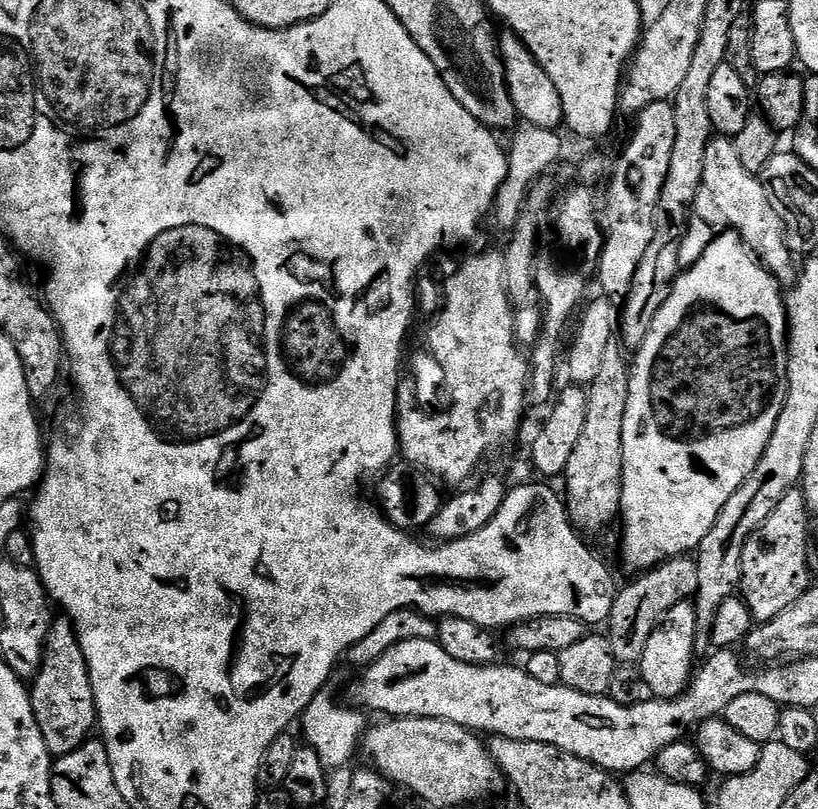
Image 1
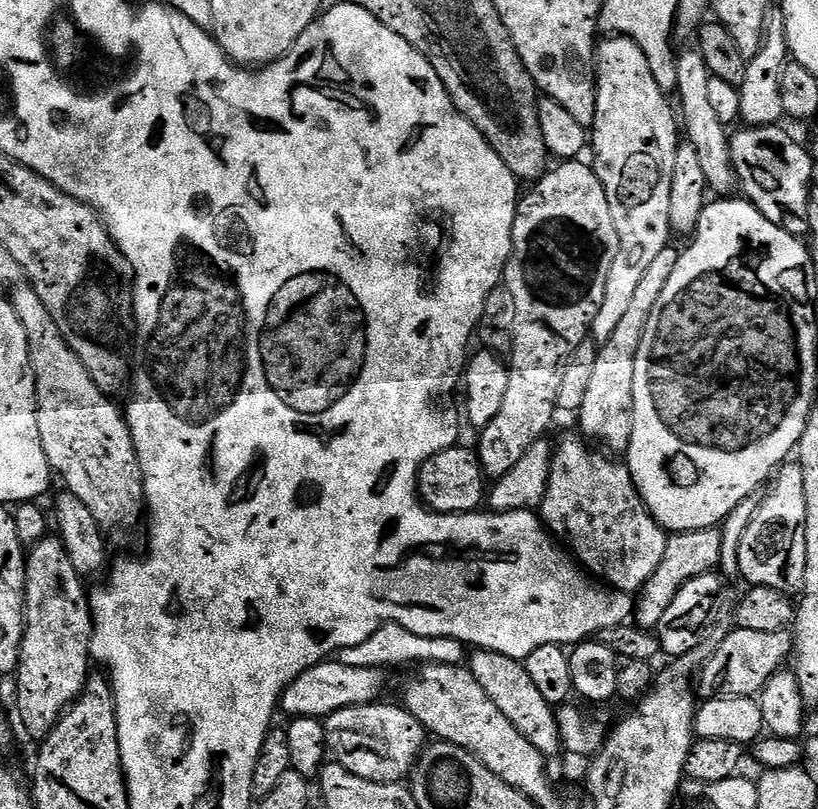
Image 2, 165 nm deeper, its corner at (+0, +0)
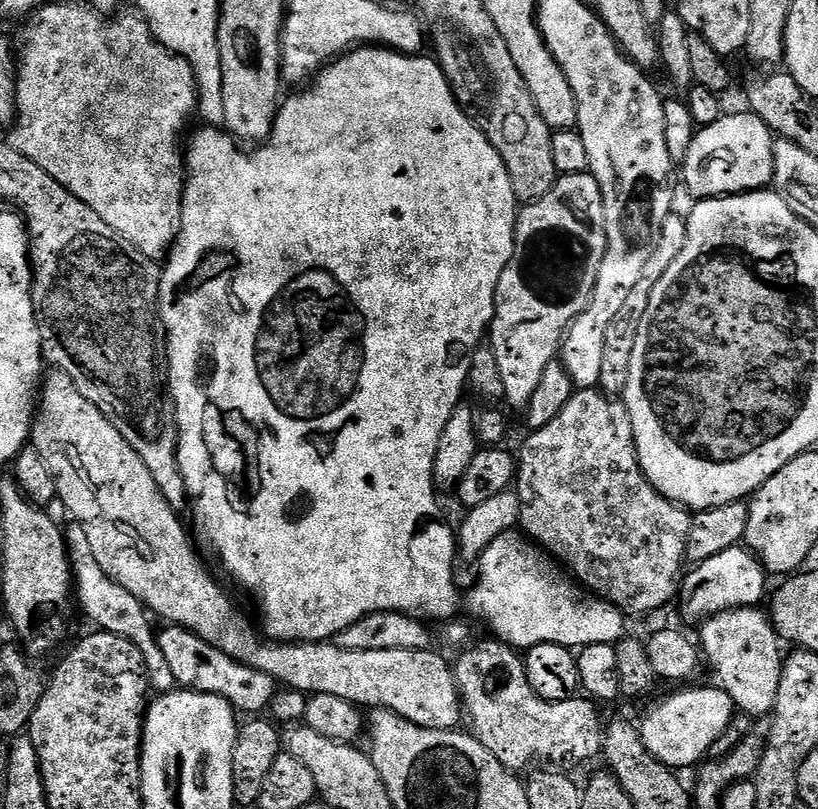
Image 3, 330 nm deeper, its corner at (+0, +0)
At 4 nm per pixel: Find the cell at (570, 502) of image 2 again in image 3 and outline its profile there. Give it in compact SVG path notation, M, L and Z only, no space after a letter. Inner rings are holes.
M581 388L573 391L570 402L566 402L566 406L562 406L562 410L558 413L558 418L554 418L554 422L535 429L531 435L532 437L521 446L520 452L518 451L518 467L514 481L514 491L520 498L519 527L522 529L523 535L543 548L549 556L559 561L589 593L599 596L601 600L607 600L625 614L633 612L634 615L640 616L643 612L656 612L659 608L666 607L671 600L673 603L678 596L678 581L685 571L688 535L692 529L693 517L690 515L689 509L672 504L665 496L658 494L658 490L654 490L654 486L650 486L646 474L640 468L640 459L634 442L634 430L628 417L628 409L624 407L623 403L619 399L604 395L596 388Z

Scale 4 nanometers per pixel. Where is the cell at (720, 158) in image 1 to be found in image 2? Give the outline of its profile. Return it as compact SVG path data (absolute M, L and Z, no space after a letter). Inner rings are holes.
M699 50L691 51L679 53L676 56L678 86L676 87L675 95L677 97L680 96L678 112L682 117L682 128L686 133L686 140L693 143L695 150L698 150L698 157L699 161L702 162L702 171L705 175L707 187L712 192L713 190L716 191L715 195L717 197L724 198L729 194L735 193L738 188L736 172L732 169L730 136L726 131L726 126L722 122L718 122L718 118L714 115L714 110L711 108L709 101L709 87L713 76L710 74L706 62L702 62L702 54Z

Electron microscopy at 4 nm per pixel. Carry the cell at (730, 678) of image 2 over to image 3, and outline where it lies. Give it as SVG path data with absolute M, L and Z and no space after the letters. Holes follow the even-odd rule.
M500 642L491 643L473 652L462 653L460 661L454 664L456 689L460 692L462 712L471 735L482 742L482 746L486 746L486 750L490 750L490 754L494 754L494 758L498 758L498 762L502 762L502 766L513 774L519 773L519 768L531 769L535 760L549 760L552 763L549 765L560 766L556 764L584 764L595 756L597 759L604 747L606 727L605 721L600 721L600 712L596 709L599 707L588 698L573 698L562 702L540 700L526 678L523 659L511 647Z

